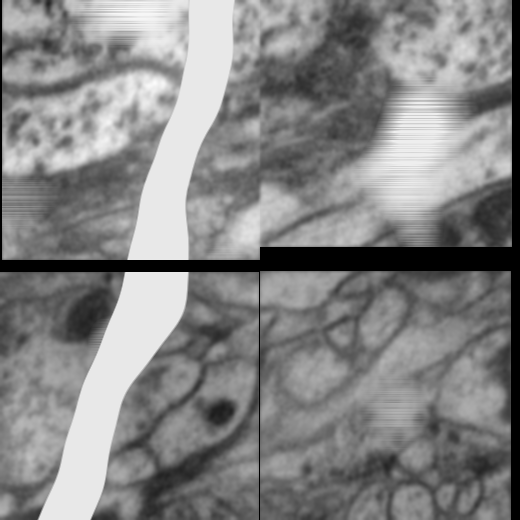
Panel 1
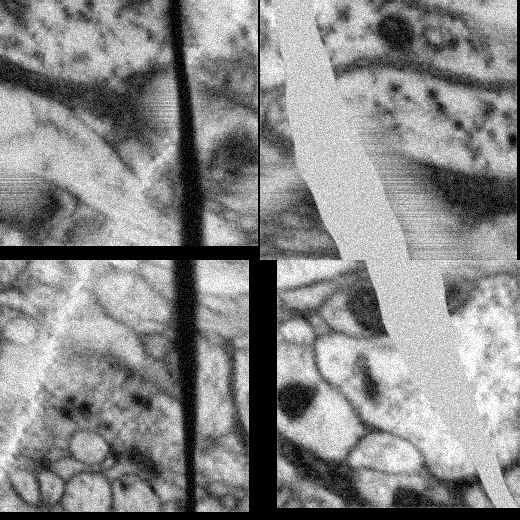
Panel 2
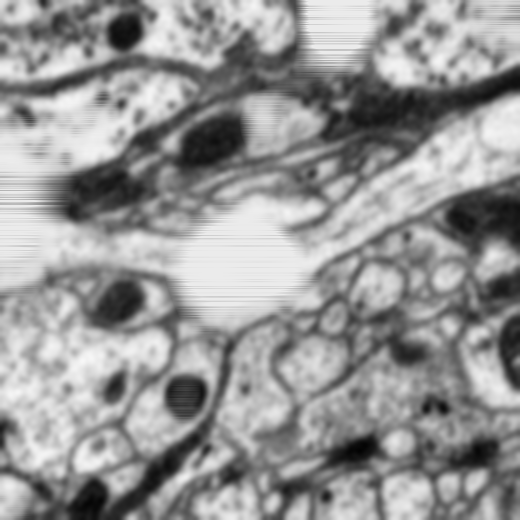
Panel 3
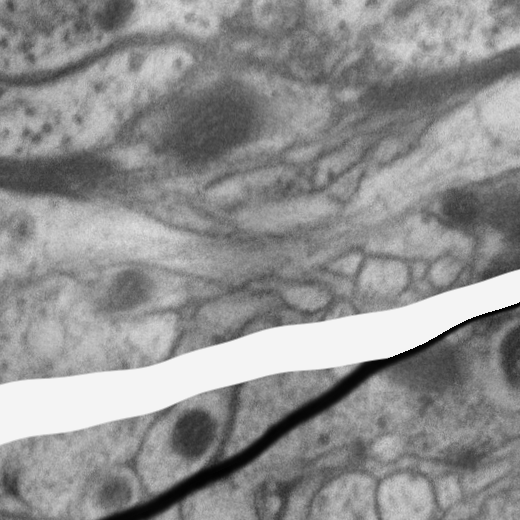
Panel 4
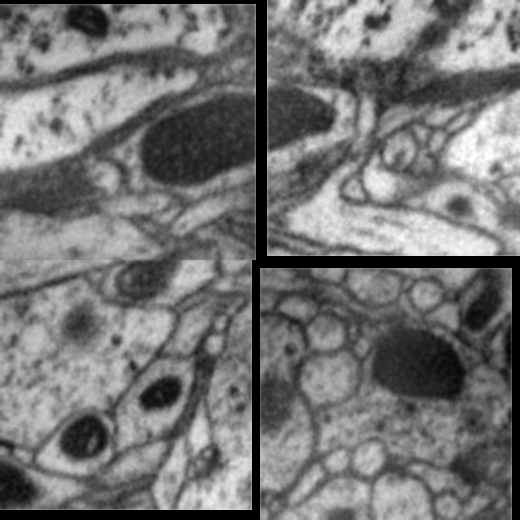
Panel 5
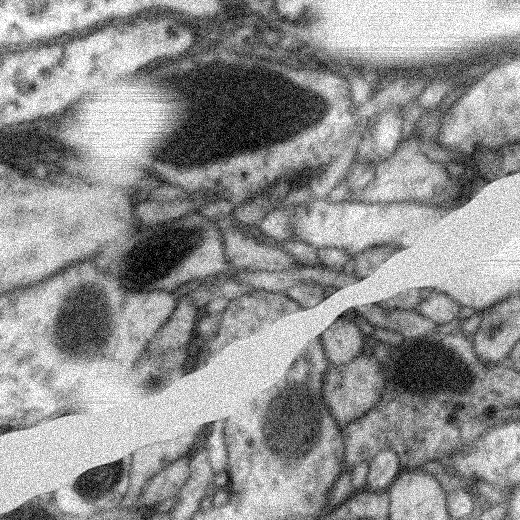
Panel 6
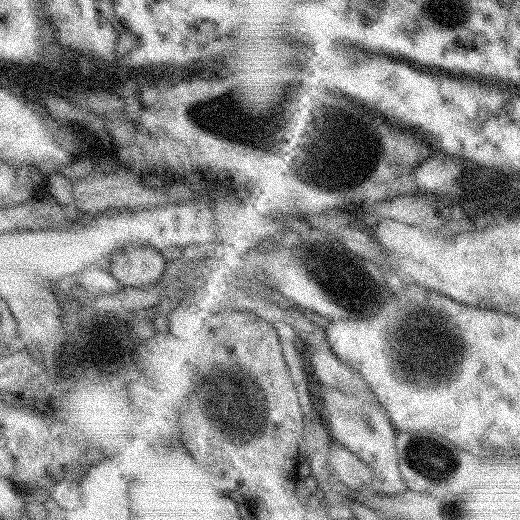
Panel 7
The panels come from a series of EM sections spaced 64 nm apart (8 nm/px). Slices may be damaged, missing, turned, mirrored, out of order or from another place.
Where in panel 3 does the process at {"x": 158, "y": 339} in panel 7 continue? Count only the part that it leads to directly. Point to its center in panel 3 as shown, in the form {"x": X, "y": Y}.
{"x": 312, "y": 364}

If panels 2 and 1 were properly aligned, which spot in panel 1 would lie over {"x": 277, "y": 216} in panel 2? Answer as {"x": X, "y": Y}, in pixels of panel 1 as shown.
{"x": 197, "y": 202}

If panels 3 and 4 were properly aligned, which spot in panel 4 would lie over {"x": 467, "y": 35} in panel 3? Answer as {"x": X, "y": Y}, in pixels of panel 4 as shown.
{"x": 465, "y": 15}

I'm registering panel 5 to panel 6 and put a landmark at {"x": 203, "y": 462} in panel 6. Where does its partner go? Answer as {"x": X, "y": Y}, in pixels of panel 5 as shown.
{"x": 188, "y": 436}

